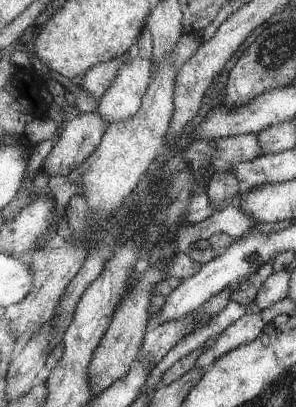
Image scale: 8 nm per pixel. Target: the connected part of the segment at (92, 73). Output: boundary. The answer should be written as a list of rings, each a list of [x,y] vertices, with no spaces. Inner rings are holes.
[[[126,52],[111,61],[94,65],[82,77],[81,86],[83,89],[90,92],[96,100],[100,100],[113,85],[114,79],[119,74],[119,69],[129,60],[130,55],[131,52]]]

